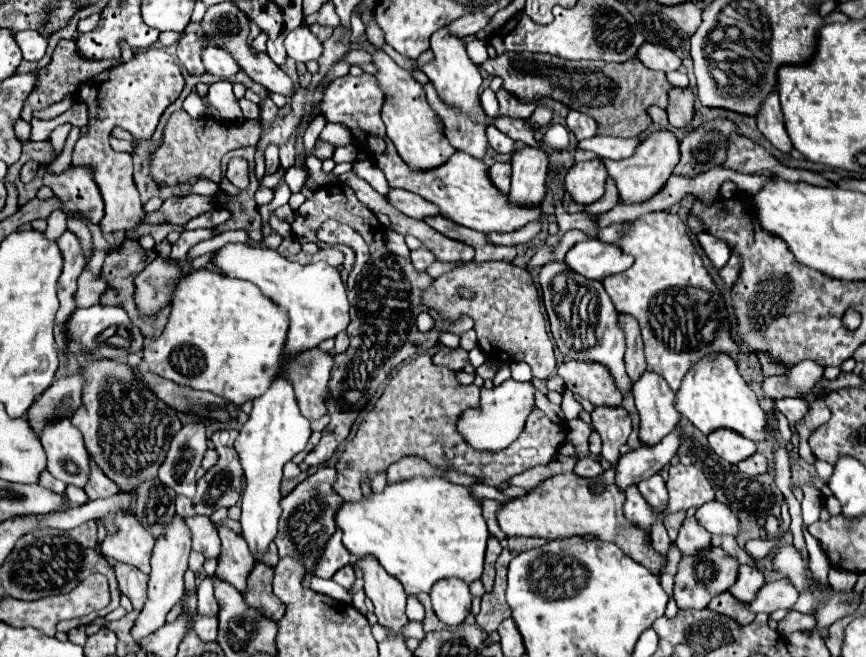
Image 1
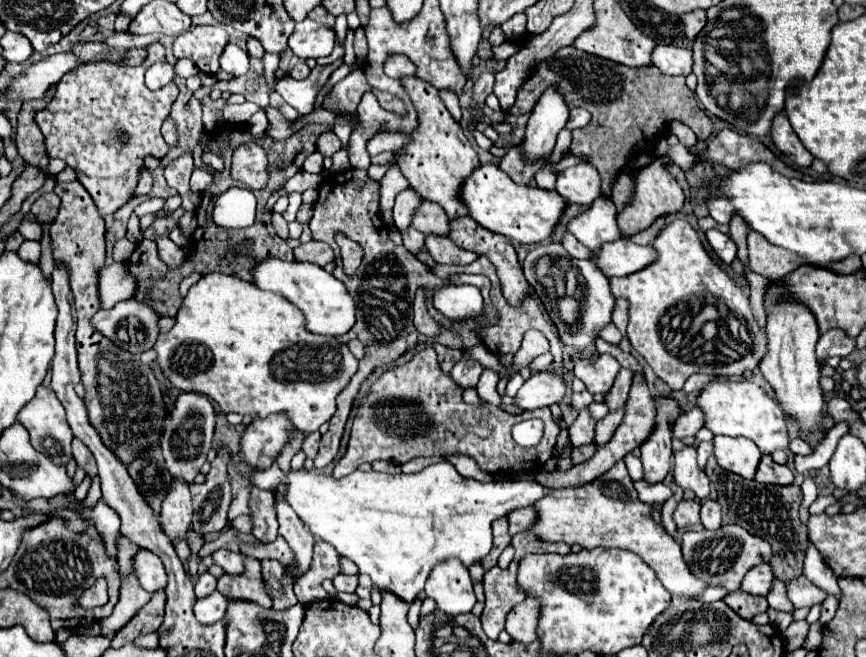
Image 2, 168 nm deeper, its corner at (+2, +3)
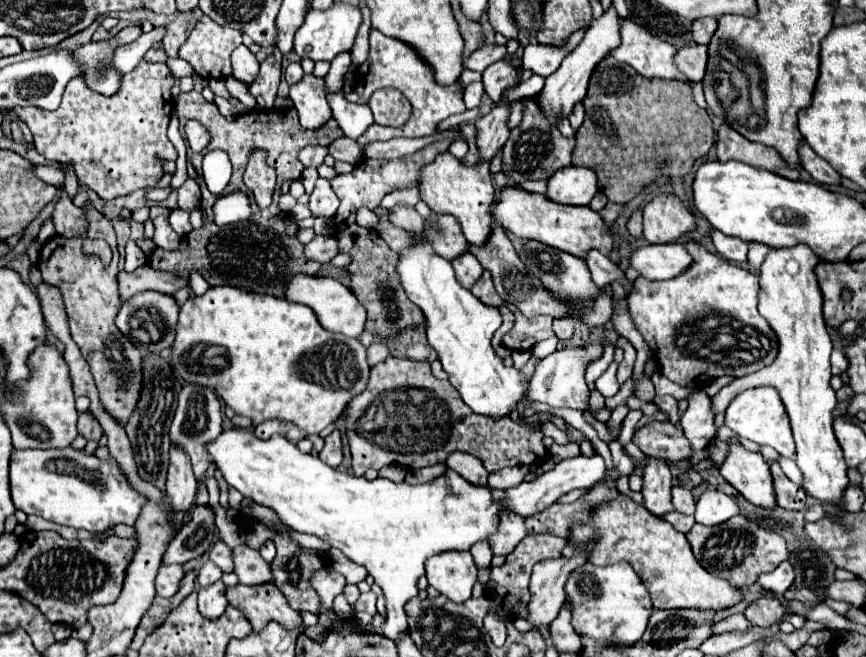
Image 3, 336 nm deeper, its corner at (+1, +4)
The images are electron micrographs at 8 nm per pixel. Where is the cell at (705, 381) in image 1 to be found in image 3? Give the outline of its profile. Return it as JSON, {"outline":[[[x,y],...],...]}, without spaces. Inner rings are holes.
{"outline":[[[754,387],[754,389],[742,391],[740,395],[736,395],[730,407],[726,409],[724,425],[728,425],[742,439],[754,441],[758,445],[770,445],[782,457],[794,457],[794,439],[790,431],[788,413],[774,387]]]}

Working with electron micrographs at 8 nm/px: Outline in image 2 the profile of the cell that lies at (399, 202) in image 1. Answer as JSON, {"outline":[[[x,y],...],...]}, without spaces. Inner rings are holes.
{"outline":[[[421,200],[421,204],[417,206],[413,214],[411,226],[423,234],[447,234],[449,218],[443,206],[429,200]]]}

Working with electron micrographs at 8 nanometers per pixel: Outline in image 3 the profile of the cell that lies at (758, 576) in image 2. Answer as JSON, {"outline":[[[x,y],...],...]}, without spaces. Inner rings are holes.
{"outline":[[[788,561],[780,563],[774,571],[766,573],[758,579],[758,585],[762,585],[768,591],[774,591],[778,595],[786,593],[792,583],[794,583],[794,567]]]}

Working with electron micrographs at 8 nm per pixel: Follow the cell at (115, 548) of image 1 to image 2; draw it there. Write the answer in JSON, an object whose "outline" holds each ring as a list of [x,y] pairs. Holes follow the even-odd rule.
{"outline":[[[139,548],[137,554],[131,558],[133,570],[139,578],[139,584],[147,590],[147,592],[157,592],[163,590],[167,584],[167,574],[163,570],[163,562],[157,554],[153,554],[151,550]]]}

